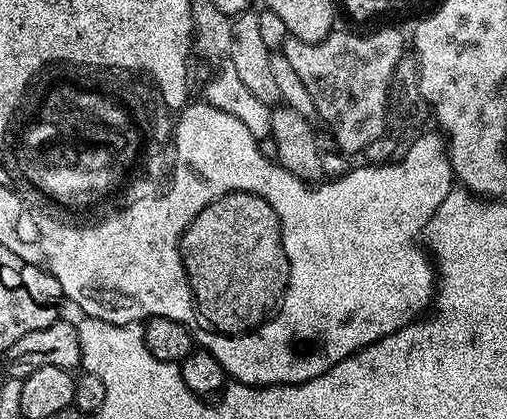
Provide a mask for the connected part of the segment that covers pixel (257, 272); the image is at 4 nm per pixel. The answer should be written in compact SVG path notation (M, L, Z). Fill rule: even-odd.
M227 193L209 203L209 207L202 209L183 232L183 238L179 240L179 254L187 272L195 310L217 333L250 333L263 324L282 301L289 283L289 259L283 246L283 228L269 203L255 193Z

